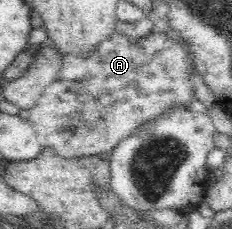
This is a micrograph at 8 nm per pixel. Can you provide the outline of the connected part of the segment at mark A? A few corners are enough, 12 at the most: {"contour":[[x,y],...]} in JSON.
{"contour":[[177,36],[66,56],[29,110],[43,148],[108,156],[195,99]]}

